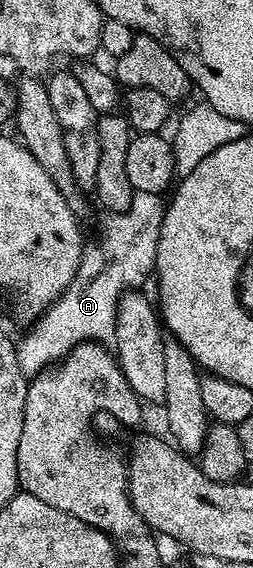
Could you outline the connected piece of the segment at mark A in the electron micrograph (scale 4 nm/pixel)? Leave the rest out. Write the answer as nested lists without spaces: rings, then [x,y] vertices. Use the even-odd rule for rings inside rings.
[[[133,192],[132,198],[130,199],[130,207],[126,207],[126,211],[121,213],[108,213],[105,216],[104,226],[100,229],[100,249],[96,249],[87,254],[81,260],[78,271],[74,275],[74,279],[68,284],[66,291],[60,296],[60,298],[55,301],[50,308],[44,310],[39,317],[36,318],[34,324],[31,326],[32,334],[29,337],[24,337],[21,341],[18,341],[16,345],[16,354],[18,355],[18,367],[23,371],[24,376],[31,379],[40,376],[45,369],[51,369],[53,365],[64,360],[64,356],[69,353],[75,345],[81,345],[84,341],[95,341],[101,345],[107,345],[109,347],[115,346],[116,344],[116,316],[118,315],[118,303],[120,298],[124,296],[125,293],[135,290],[140,287],[140,284],[144,280],[151,278],[153,276],[154,270],[156,268],[156,244],[160,238],[160,232],[162,231],[162,223],[164,222],[164,210],[166,208],[166,201],[161,194],[158,193],[138,193]]]

